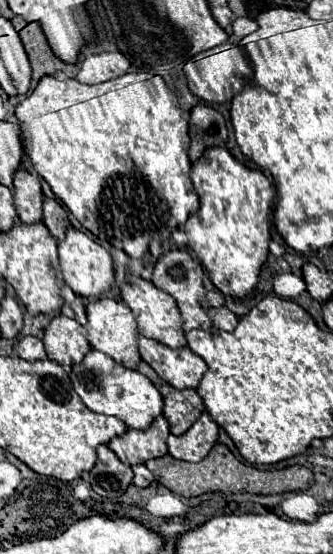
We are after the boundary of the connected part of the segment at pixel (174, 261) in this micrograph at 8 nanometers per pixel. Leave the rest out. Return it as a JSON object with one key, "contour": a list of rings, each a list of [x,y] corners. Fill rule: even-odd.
{"contour":[[[171,250],[167,254],[163,254],[153,270],[153,278],[151,282],[165,290],[167,294],[171,294],[177,300],[177,306],[181,310],[183,316],[183,330],[189,332],[193,328],[201,328],[201,330],[209,330],[211,328],[211,318],[207,314],[209,310],[209,302],[205,298],[205,286],[203,286],[203,268],[199,262],[195,262],[185,250]]]}

